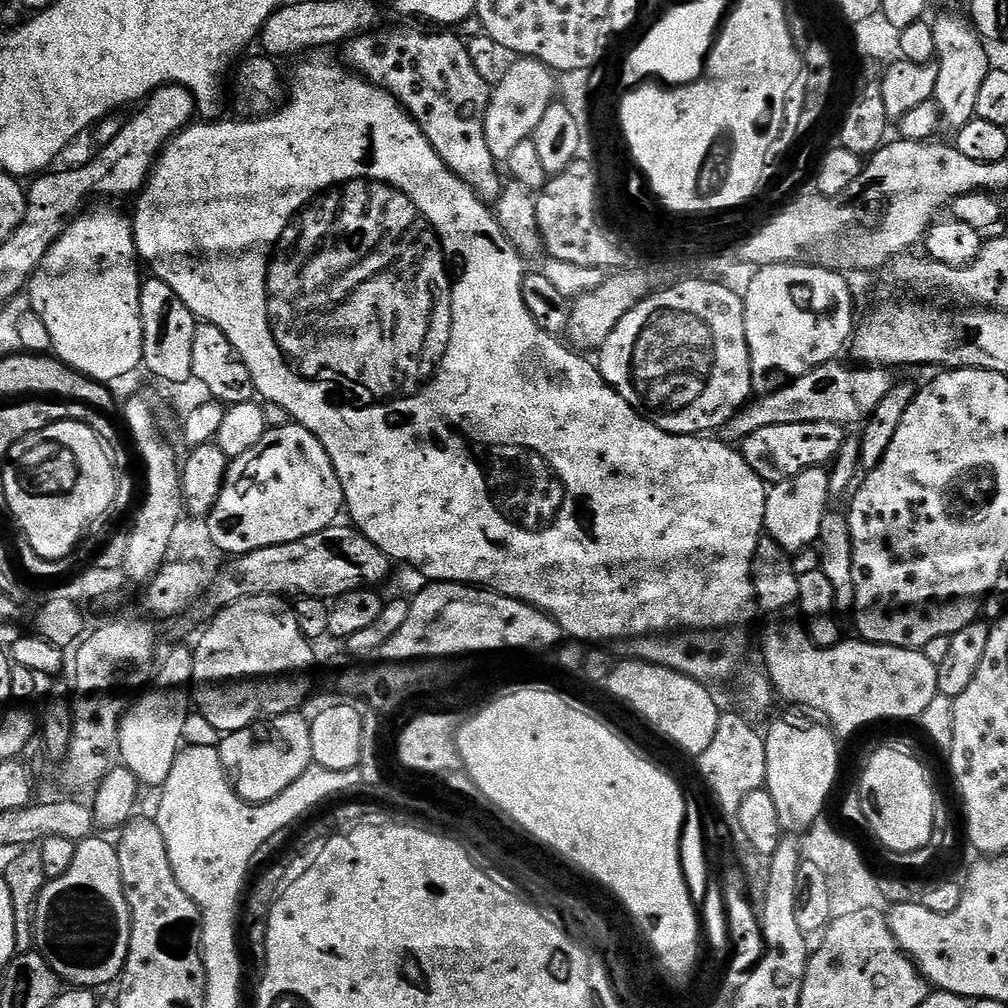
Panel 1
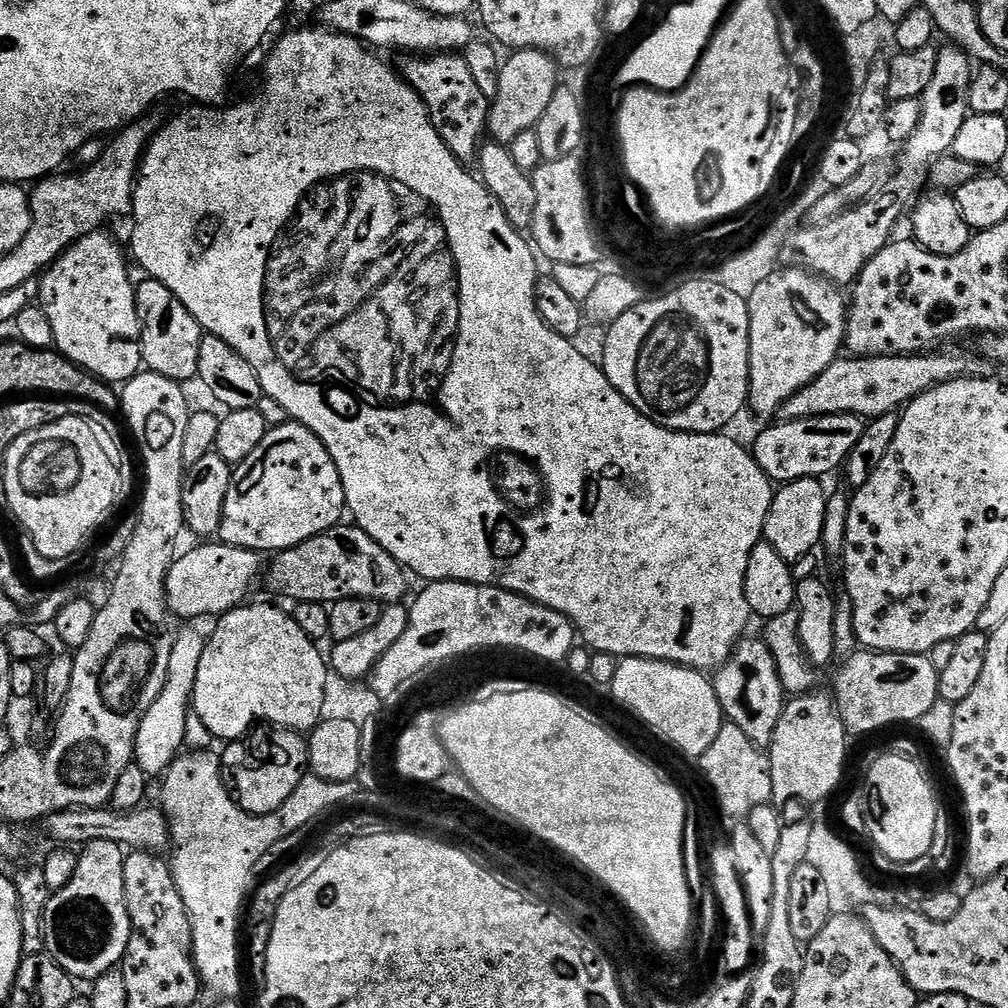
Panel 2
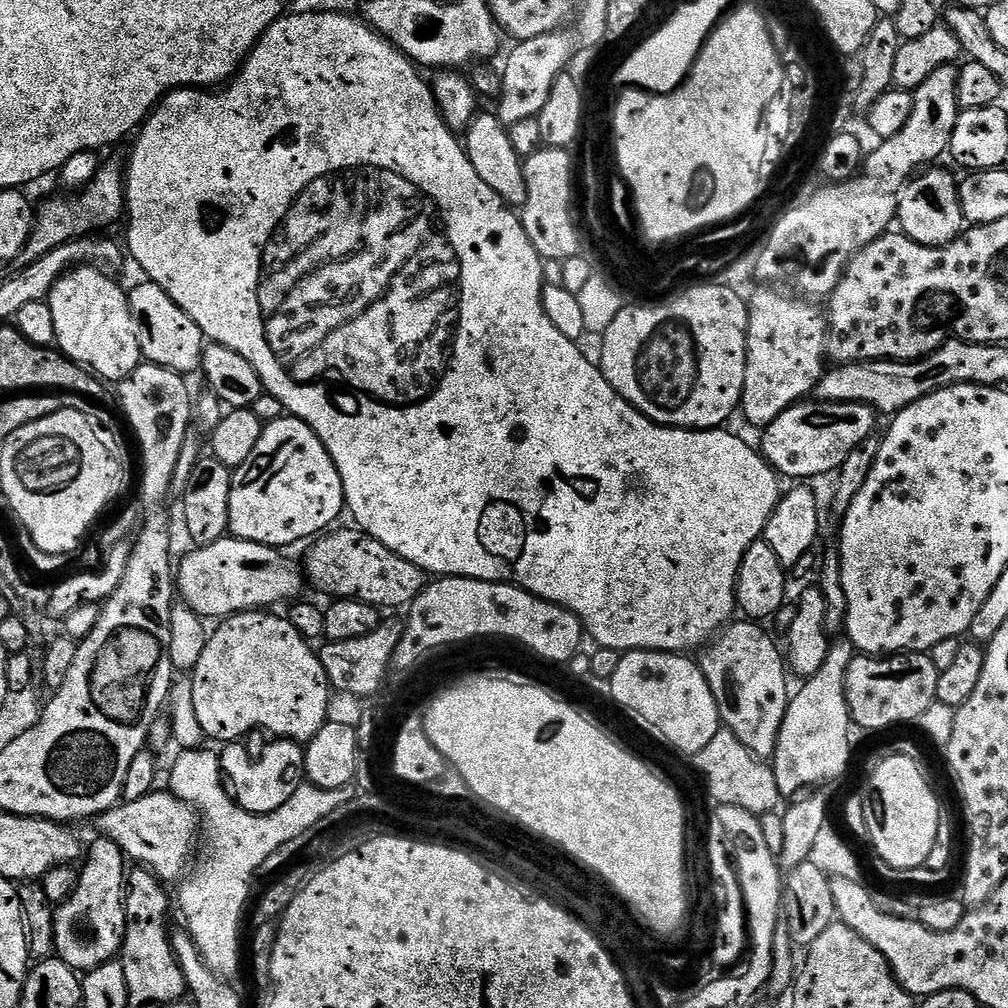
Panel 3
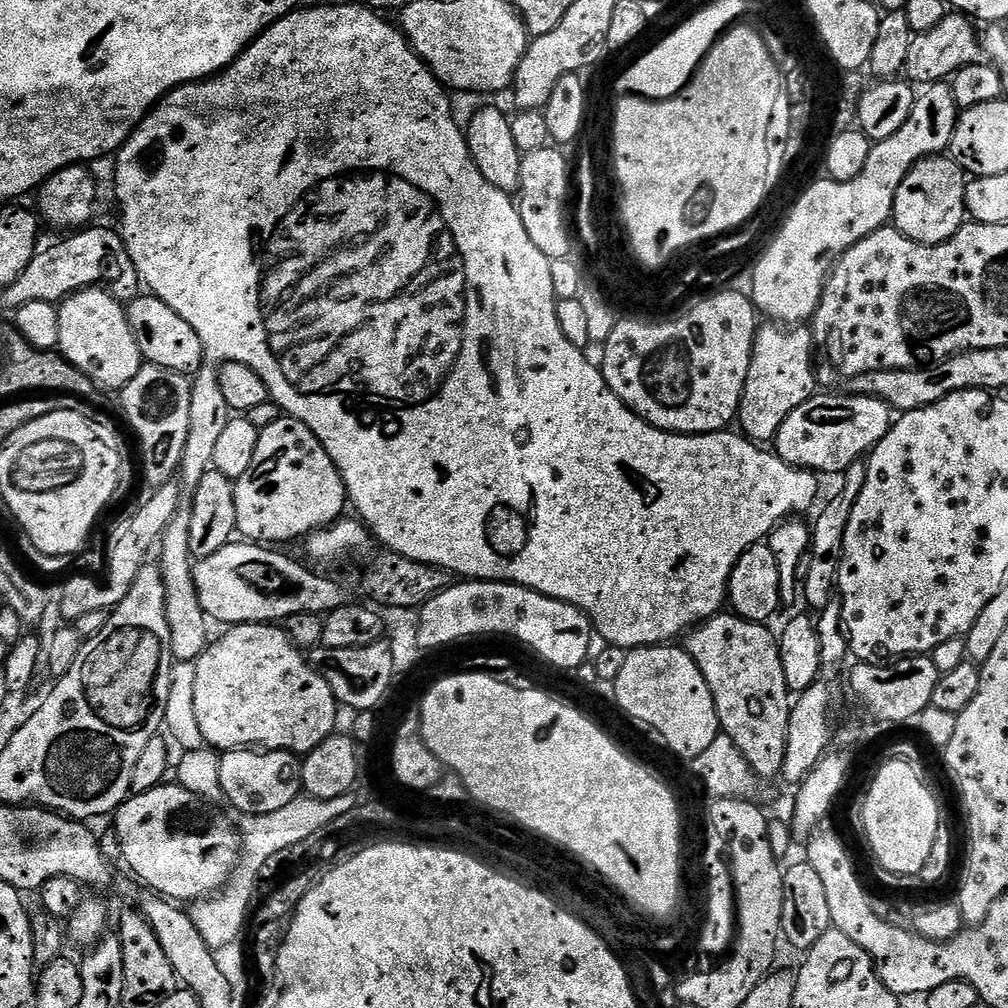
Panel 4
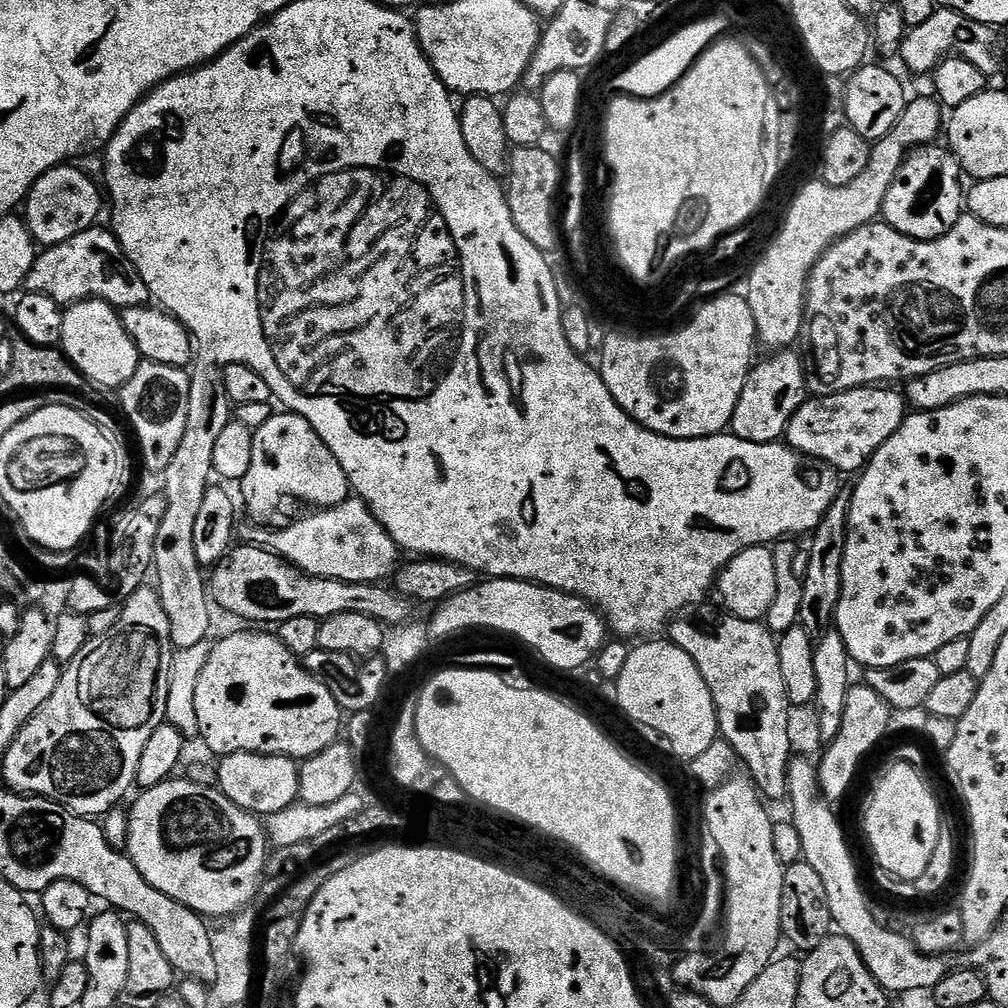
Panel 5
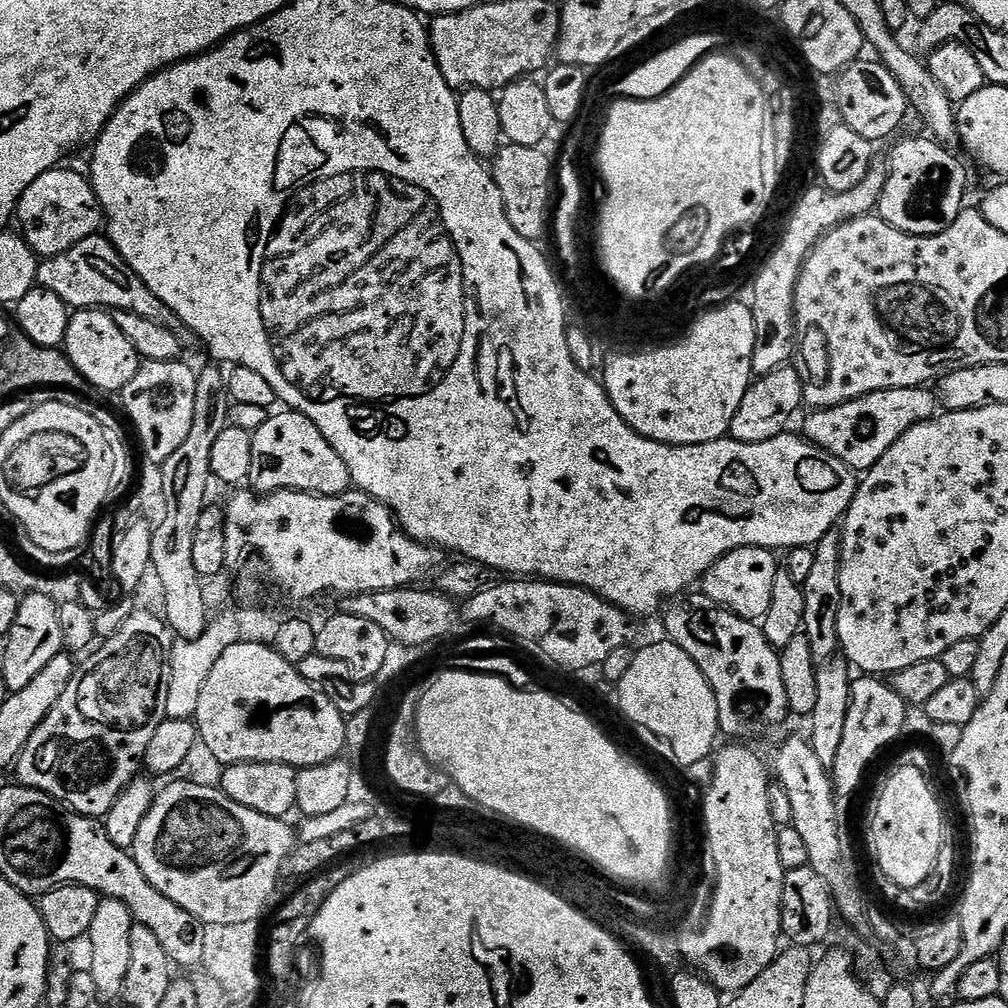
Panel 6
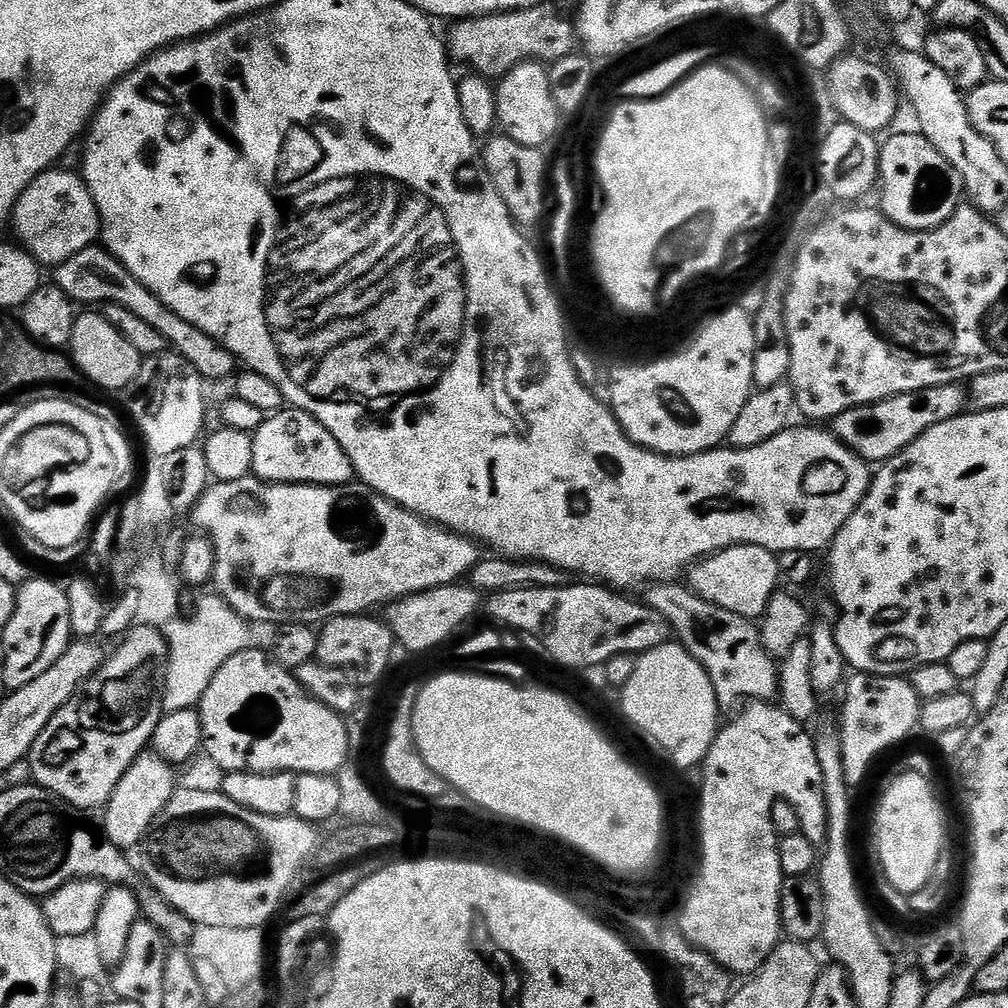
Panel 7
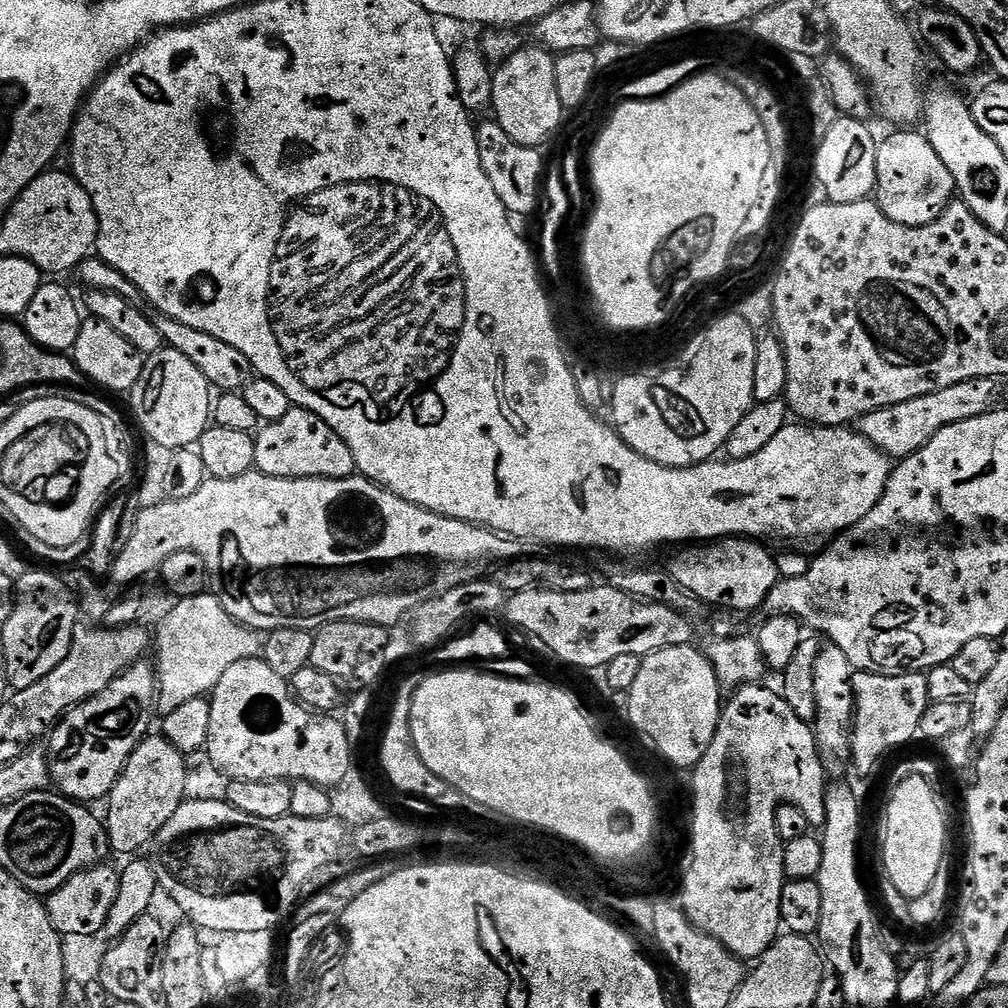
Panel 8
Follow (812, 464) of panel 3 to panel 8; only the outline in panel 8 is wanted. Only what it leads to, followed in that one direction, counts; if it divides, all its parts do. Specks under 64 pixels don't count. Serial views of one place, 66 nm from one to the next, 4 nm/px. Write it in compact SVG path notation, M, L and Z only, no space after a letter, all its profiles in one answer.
M978 378L958 382L954 386L946 386L937 392L922 394L922 398L910 398L910 402L898 402L898 406L886 406L882 410L874 410L855 421L855 431L859 432L866 442L870 442L884 452L893 461L906 459L922 448L938 430L946 426L954 426L954 422L966 422L970 418L978 418L989 411L996 400L997 381L992 378Z

